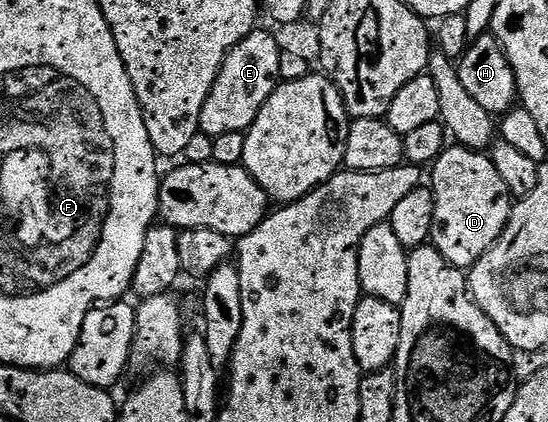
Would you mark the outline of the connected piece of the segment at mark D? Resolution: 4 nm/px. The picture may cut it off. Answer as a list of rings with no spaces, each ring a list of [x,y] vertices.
[[[448,147],[429,169],[429,188],[435,197],[430,244],[453,269],[470,271],[497,243],[511,218],[513,198],[497,175],[486,152]]]

